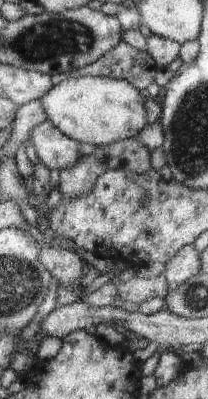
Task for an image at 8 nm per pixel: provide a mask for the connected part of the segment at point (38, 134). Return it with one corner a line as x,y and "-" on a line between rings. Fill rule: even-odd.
49,120
31,132
29,144
34,145
40,162
48,170
71,169
82,157
79,142
68,138

